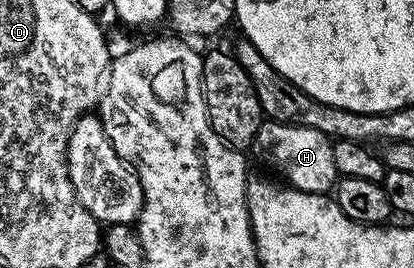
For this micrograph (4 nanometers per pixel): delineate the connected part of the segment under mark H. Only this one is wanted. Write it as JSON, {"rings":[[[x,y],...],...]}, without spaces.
{"rings":[[[266,120],[256,132],[252,150],[268,165],[275,166],[295,191],[303,194],[324,194],[333,191],[340,177],[336,160],[332,160],[333,147],[334,142],[326,135],[316,132],[316,128],[289,126],[283,122]]]}

